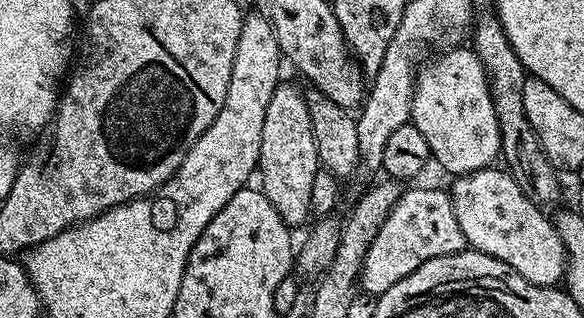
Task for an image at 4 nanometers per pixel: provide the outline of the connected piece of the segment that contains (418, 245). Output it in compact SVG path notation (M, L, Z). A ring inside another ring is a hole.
M436 187L405 190L394 209L390 209L386 221L382 221L382 229L378 229L374 241L370 241L360 269L359 286L363 294L379 297L386 293L386 289L398 285L402 277L410 277L410 273L414 273L418 265L426 265L426 261L434 257L453 255L465 250L465 247L462 225L458 225L452 196L447 190L439 191Z

